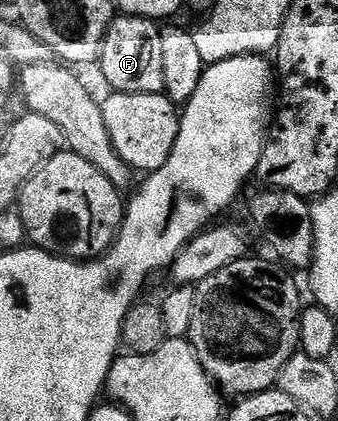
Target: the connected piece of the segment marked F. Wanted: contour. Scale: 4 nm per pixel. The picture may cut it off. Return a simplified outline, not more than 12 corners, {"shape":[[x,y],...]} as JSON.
{"shape":[[116,17],[98,69],[112,91],[162,94],[162,29]]}

